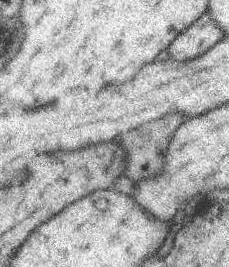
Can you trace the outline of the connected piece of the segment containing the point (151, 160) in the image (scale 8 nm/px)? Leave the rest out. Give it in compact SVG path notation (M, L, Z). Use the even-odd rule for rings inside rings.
M168 114L152 128L142 127L121 134L115 142L127 152L125 177L137 182L157 178L165 168L167 152L177 129L189 118L187 114Z

